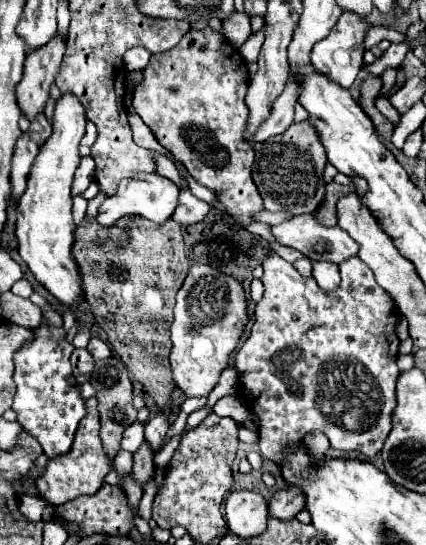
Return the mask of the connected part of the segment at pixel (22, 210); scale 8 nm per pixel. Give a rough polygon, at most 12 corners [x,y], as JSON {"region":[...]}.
{"region":[[56,101],[52,135],[18,201],[20,257],[64,305],[82,295],[72,257],[72,175],[86,113]]}

